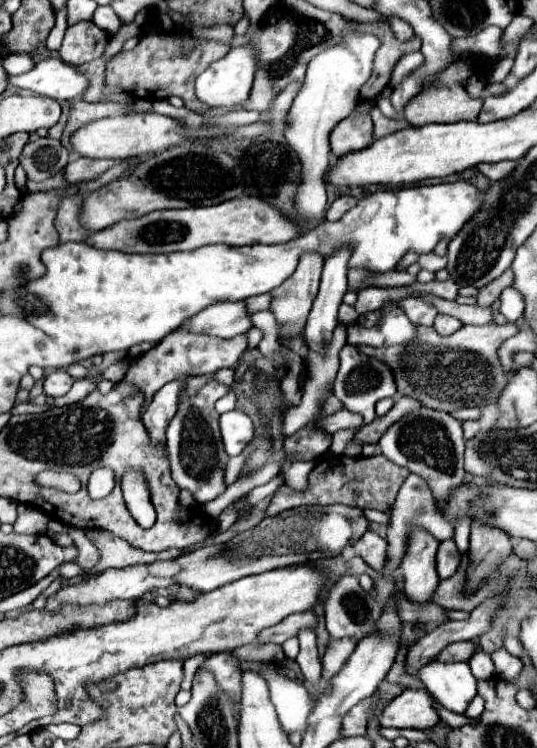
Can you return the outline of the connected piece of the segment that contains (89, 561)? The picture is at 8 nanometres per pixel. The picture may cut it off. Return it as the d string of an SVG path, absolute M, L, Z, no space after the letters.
M68 528L68 534L70 534L70 538L74 540L74 546L78 548L78 556L74 558L74 562L76 562L80 568L84 568L84 570L96 566L98 560L100 560L100 552L98 552L98 548L84 536L84 532L78 530L78 528Z

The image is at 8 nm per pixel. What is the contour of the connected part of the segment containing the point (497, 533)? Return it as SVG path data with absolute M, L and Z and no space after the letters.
M474 520L470 532L472 570L468 572L470 576L468 588L474 590L474 586L486 580L488 574L494 572L506 560L506 556L510 556L510 550L512 550L510 536L504 530Z

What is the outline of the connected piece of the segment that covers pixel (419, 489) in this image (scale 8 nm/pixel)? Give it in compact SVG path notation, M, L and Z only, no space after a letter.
M410 474L406 478L406 482L402 484L390 514L392 514L392 522L388 526L388 538L386 538L388 540L388 568L398 568L400 566L400 560L402 560L404 550L406 550L406 534L414 526L426 528L438 540L448 540L448 538L454 536L454 532L452 532L454 526L440 514L438 502L434 500L434 496L430 492L430 486L426 486L426 480L418 478L418 474Z

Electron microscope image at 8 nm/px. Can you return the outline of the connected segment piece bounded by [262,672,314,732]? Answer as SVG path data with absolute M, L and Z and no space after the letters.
M262 672L270 686L270 698L276 706L278 720L286 732L296 732L306 728L306 720L314 708L314 700L302 684L296 684L274 672Z

